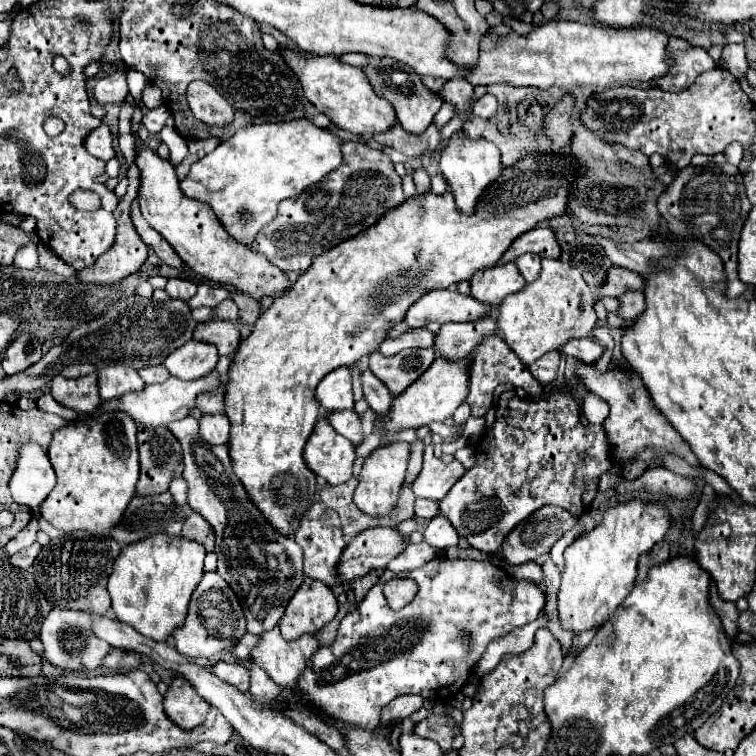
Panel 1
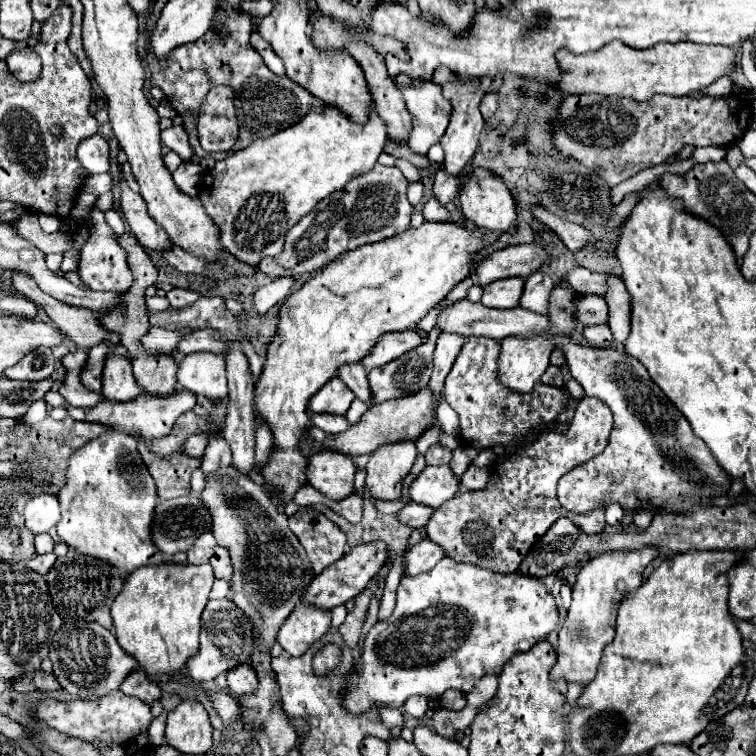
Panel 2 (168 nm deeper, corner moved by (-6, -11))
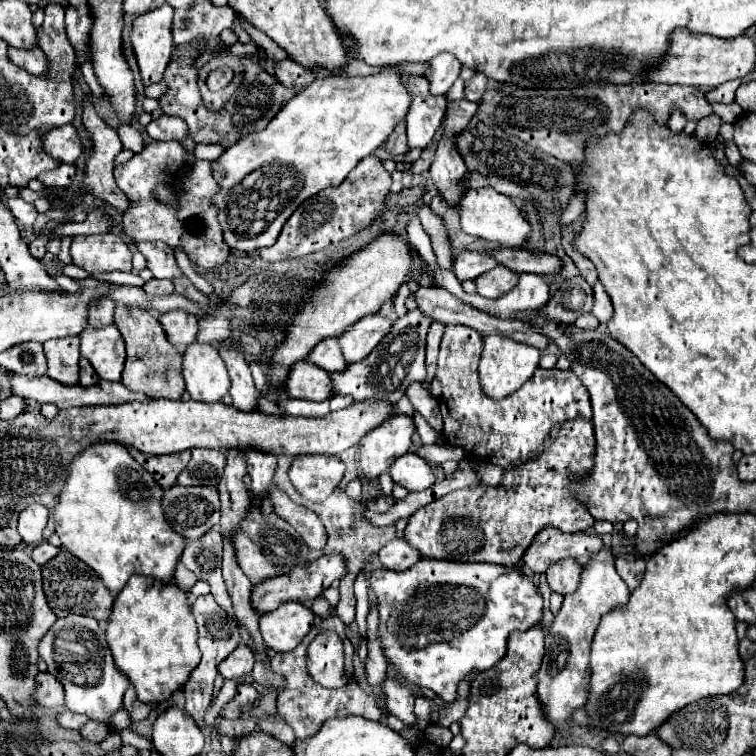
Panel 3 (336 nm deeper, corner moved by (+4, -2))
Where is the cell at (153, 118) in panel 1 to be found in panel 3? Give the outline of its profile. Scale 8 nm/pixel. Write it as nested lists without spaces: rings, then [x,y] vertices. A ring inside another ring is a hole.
[[[162,115],[160,119],[152,121],[146,131],[154,141],[182,141],[188,135],[184,119],[176,119],[170,115]]]

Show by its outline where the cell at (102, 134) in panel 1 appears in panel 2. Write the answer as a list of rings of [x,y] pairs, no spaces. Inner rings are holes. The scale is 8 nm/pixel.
[[[94,134],[78,144],[78,160],[90,174],[108,172],[108,142],[100,134]]]

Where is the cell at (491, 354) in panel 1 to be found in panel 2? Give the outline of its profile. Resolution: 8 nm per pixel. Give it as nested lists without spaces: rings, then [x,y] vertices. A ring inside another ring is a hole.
[[[468,338],[460,350],[444,384],[444,400],[460,416],[461,443],[473,448],[492,448],[496,444],[524,444],[536,426],[552,422],[568,400],[562,388],[538,384],[532,392],[520,394],[504,388],[498,380],[500,342],[492,338]]]

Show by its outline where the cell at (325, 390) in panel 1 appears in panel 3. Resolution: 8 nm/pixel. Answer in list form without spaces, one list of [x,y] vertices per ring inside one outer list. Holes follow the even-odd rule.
[[[298,361],[290,367],[282,391],[294,399],[326,401],[332,395],[332,383],[326,371],[308,361]]]

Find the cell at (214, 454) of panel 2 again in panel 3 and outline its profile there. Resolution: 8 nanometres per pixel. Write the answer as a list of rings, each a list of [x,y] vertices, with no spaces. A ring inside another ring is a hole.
[[[198,449],[192,451],[192,459],[186,467],[186,471],[182,471],[178,475],[178,485],[208,485],[208,487],[216,487],[218,479],[222,477],[226,465],[226,457],[220,451],[214,449]]]

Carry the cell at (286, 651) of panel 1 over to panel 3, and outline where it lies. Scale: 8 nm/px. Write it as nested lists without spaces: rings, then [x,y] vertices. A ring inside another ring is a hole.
[[[332,615],[326,621],[322,621],[322,627],[314,627],[294,651],[290,651],[290,653],[276,653],[274,655],[274,659],[270,661],[272,671],[286,679],[286,687],[278,693],[278,701],[276,701],[278,713],[292,725],[292,729],[294,729],[298,739],[308,739],[308,737],[316,735],[318,729],[322,727],[322,723],[326,719],[332,719],[332,717],[360,715],[364,719],[376,719],[376,721],[380,719],[380,709],[378,709],[376,701],[370,695],[366,695],[358,683],[352,683],[352,685],[348,685],[344,689],[326,689],[326,687],[322,687],[320,683],[316,683],[310,677],[310,673],[306,669],[306,649],[308,649],[308,645],[314,639],[314,631],[316,629],[318,631],[332,629],[332,631],[336,631],[340,635],[340,639],[344,641],[344,651],[346,651],[346,673],[352,675],[352,671],[354,671],[354,647],[350,645],[350,641],[346,637],[346,625],[336,615]]]

